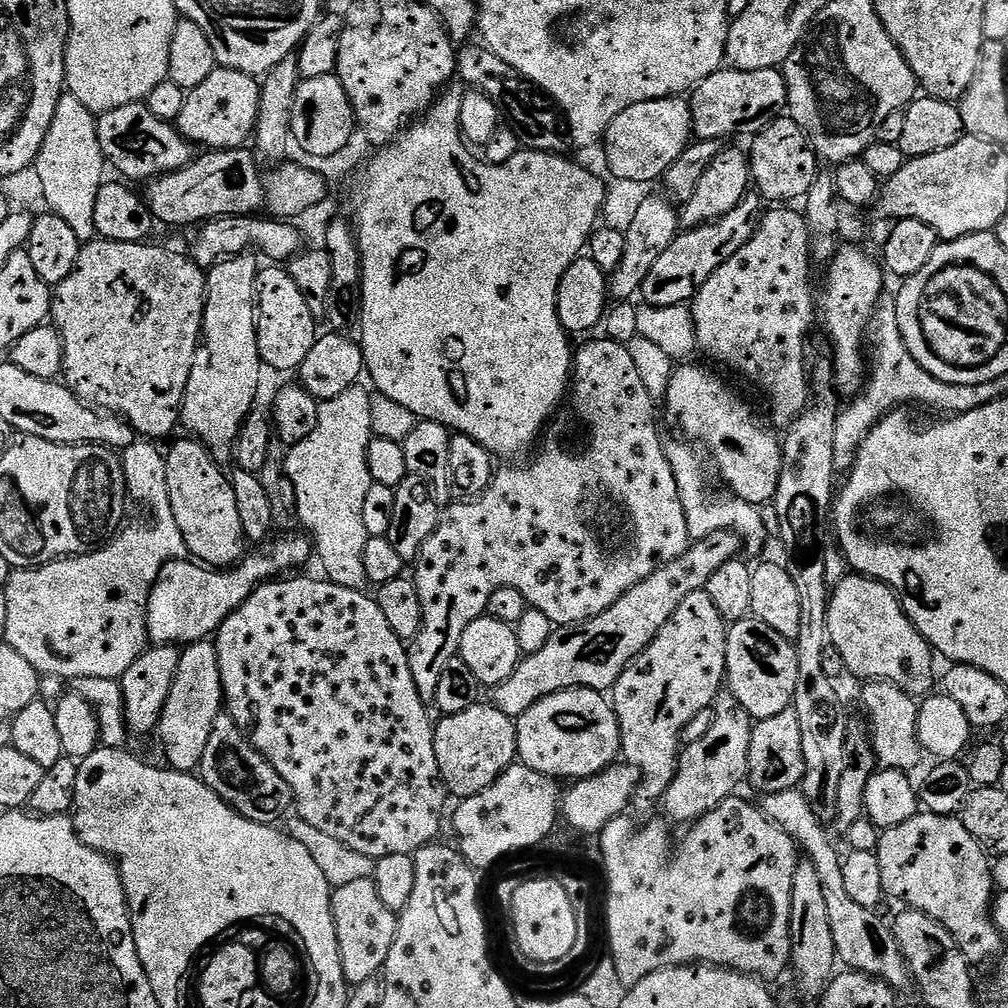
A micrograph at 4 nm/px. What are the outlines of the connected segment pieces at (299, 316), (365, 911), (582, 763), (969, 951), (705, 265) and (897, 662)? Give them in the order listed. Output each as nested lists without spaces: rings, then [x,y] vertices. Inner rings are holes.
[[[264,267],[256,274],[256,337],[260,359],[275,370],[295,373],[314,346],[318,320],[310,306],[306,306],[306,298],[302,298],[302,290],[298,290],[298,282],[290,278],[287,267]]]
[[[359,880],[335,889],[332,893],[332,917],[342,958],[342,974],[349,985],[355,986],[381,975],[390,946],[396,937],[397,913],[387,908],[378,894],[374,880]]]
[[[571,688],[534,702],[534,706],[530,706],[530,710],[526,710],[526,714],[516,720],[516,755],[519,763],[525,764],[530,770],[538,770],[553,778],[565,776],[568,782],[597,776],[603,768],[617,763],[621,755],[620,727],[609,697],[589,688]]]
[[[921,810],[914,818],[910,818],[910,822],[883,829],[875,853],[878,866],[882,866],[884,895],[889,901],[901,900],[904,903],[901,905],[925,912],[927,916],[934,918],[934,922],[946,926],[954,942],[958,942],[962,954],[966,954],[973,965],[984,964],[991,956],[999,954],[1002,937],[996,929],[996,923],[992,921],[994,885],[990,857],[974,838],[974,834],[970,834],[970,830],[966,830],[966,826],[956,816],[939,816]]]
[[[746,195],[742,202],[738,202],[738,206],[734,206],[734,210],[730,210],[730,214],[715,220],[713,224],[689,228],[677,234],[674,242],[670,242],[670,246],[662,250],[658,262],[654,262],[650,269],[650,274],[646,274],[646,282],[642,282],[639,295],[644,296],[643,303],[650,307],[678,307],[691,302],[706,278],[710,278],[710,274],[714,274],[714,270],[718,270],[722,262],[734,258],[734,254],[738,254],[738,250],[742,250],[742,246],[750,242],[760,225],[760,204],[762,205],[762,200],[759,195]]]
[[[845,574],[836,583],[828,598],[828,638],[838,654],[842,654],[849,673],[865,676],[863,679],[868,682],[885,680],[913,698],[923,698],[933,691],[934,650],[912,625],[896,593],[881,580]]]

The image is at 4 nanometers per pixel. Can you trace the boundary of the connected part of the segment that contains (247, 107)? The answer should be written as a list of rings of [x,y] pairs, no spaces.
[[[217,66],[202,86],[191,89],[185,95],[182,114],[174,122],[175,127],[193,145],[205,144],[203,147],[208,150],[243,148],[253,139],[256,130],[256,119],[260,113],[260,85],[261,81],[255,76]]]

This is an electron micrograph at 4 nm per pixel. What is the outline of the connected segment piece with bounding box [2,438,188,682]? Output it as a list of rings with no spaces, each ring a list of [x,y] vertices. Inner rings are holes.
[[[144,438],[137,439],[135,444],[123,449],[120,456],[120,465],[124,471],[124,486],[127,495],[131,499],[133,496],[144,507],[144,512],[148,516],[134,521],[133,524],[131,522],[125,523],[107,544],[97,548],[94,552],[88,552],[85,556],[67,556],[64,560],[55,560],[49,564],[43,564],[40,568],[22,568],[13,571],[12,575],[8,577],[7,584],[3,585],[2,590],[6,594],[6,634],[3,639],[14,650],[18,650],[18,654],[22,654],[22,658],[26,658],[26,662],[30,662],[30,666],[34,666],[41,677],[56,675],[60,676],[65,682],[71,682],[78,678],[110,678],[111,680],[119,680],[121,676],[126,674],[126,670],[130,670],[132,663],[137,660],[140,653],[144,651],[149,643],[148,603],[150,602],[152,588],[156,585],[158,574],[162,570],[162,566],[166,566],[171,560],[182,560],[188,556],[188,547],[182,538],[182,530],[178,530],[178,522],[174,522],[174,510],[170,506],[170,490],[166,486],[166,456],[163,451],[159,452],[152,444],[155,443],[149,442]]]

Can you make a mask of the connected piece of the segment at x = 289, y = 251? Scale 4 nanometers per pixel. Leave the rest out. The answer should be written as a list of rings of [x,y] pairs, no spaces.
[[[260,214],[223,216],[199,225],[197,232],[200,233],[193,238],[192,249],[190,249],[192,259],[195,260],[197,266],[207,270],[213,268],[215,264],[229,260],[231,256],[245,255],[249,250],[255,250],[257,253],[264,252],[265,258],[268,259],[265,261],[268,262],[287,262],[293,256],[300,255],[305,244],[303,238],[300,237],[299,230],[292,225],[295,223],[285,222],[280,218],[263,220],[262,217],[263,215]]]

